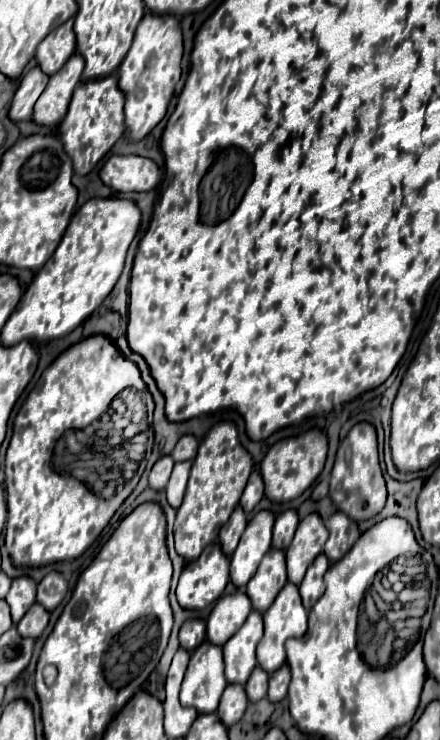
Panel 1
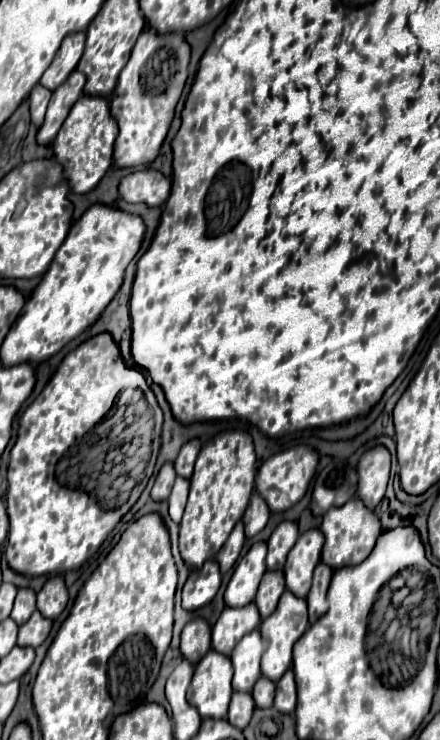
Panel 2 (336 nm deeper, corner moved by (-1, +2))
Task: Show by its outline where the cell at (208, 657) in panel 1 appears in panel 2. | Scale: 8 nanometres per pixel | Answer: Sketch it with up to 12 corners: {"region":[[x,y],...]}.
{"region":[[210,650],[186,700],[202,718],[226,718],[230,658]]}

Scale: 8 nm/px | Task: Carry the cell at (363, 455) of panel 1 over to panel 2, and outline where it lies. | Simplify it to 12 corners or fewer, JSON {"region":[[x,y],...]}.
{"region":[[368,450],[358,462],[358,498],[374,510],[390,478],[390,452]]}

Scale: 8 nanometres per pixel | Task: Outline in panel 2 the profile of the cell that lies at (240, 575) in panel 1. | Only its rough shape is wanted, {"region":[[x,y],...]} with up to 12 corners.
{"region":[[256,542],[238,562],[224,602],[230,608],[254,600],[266,572],[266,544]]}

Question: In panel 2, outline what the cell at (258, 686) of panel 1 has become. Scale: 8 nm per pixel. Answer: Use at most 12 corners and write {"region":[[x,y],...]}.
{"region":[[260,678],[252,690],[258,708],[274,704],[276,684]]}

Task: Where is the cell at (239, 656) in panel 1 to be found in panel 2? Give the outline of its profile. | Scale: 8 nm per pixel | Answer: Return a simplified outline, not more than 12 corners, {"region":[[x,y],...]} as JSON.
{"region":[[246,634],[232,652],[232,688],[250,692],[260,678],[264,640]]}

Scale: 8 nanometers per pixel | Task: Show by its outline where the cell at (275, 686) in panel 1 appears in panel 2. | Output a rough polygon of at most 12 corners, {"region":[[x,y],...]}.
{"region":[[294,672],[276,684],[274,708],[292,714],[296,708]]}

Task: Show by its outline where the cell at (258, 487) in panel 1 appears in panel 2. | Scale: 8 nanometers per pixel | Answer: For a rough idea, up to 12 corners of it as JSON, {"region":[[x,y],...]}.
{"region":[[258,492],[244,514],[246,538],[256,536],[268,522],[270,510]]}

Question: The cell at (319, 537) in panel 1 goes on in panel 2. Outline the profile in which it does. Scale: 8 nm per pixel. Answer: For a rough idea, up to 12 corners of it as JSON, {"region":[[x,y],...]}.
{"region":[[320,530],[304,532],[284,566],[286,588],[306,598],[320,562]]}

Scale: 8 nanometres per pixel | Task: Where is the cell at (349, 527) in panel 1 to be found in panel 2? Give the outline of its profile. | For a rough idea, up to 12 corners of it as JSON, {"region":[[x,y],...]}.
{"region":[[360,498],[324,514],[322,562],[334,570],[368,558],[382,534]]}

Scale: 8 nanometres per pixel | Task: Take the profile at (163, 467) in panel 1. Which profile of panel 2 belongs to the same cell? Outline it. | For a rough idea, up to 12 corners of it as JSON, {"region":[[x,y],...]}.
{"region":[[168,462],[160,468],[152,486],[152,500],[170,496],[176,470]]}

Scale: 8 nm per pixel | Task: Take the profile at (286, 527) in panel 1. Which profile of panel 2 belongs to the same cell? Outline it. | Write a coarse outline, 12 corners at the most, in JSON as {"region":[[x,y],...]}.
{"region":[[282,522],[268,540],[268,570],[282,570],[298,540],[296,522]]}

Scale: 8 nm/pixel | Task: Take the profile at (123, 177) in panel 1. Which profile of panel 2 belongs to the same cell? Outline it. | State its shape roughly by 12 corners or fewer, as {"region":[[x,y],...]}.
{"region":[[148,168],[124,176],[120,196],[156,208],[166,202],[170,180]]}

